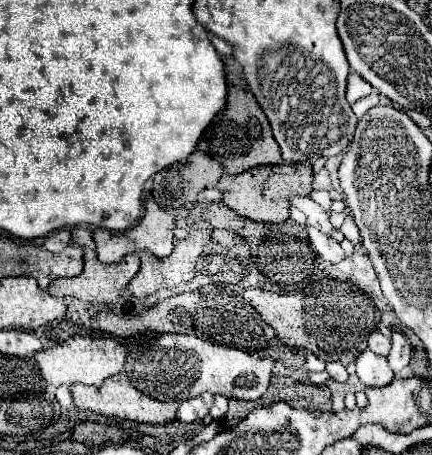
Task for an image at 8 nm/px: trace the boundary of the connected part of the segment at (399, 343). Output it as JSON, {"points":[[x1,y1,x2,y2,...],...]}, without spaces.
{"points":[[394,331,392,333,392,349,388,353,388,363,390,363,392,371,398,373,400,369,404,369,408,365,408,361,410,361,410,349,412,347,408,345,406,335,402,331]]}

